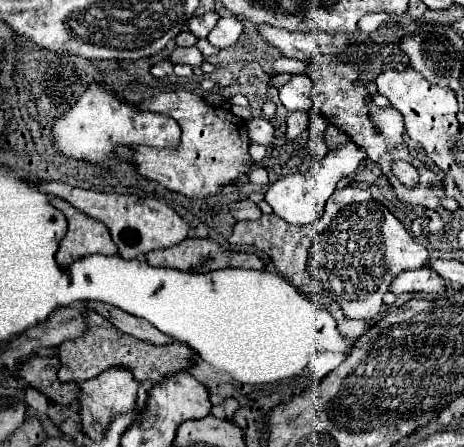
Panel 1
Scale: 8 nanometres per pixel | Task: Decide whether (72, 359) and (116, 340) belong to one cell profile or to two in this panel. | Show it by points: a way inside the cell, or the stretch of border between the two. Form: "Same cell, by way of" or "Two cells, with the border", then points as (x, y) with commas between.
Same cell, by way of (97, 344)

